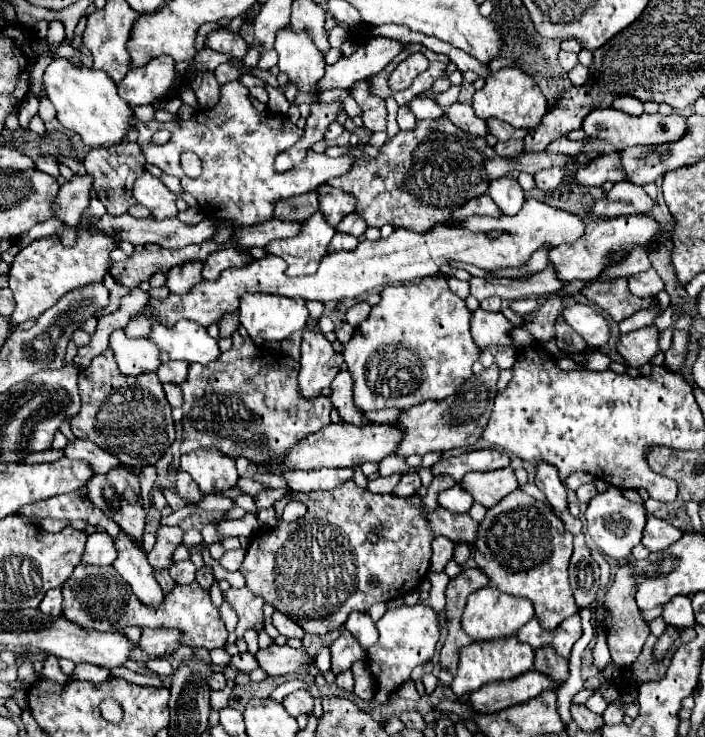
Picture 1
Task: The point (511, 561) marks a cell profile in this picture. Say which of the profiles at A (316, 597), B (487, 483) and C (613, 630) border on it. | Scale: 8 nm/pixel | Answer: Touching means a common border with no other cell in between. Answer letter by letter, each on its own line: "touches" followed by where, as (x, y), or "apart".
A: touches (476, 534)
B: touches (503, 496)
C: apart

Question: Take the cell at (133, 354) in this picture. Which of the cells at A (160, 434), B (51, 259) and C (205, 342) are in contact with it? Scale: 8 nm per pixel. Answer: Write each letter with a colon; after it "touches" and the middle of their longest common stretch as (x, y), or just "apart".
A: touches (120, 369)
B: apart
C: touches (154, 344)

